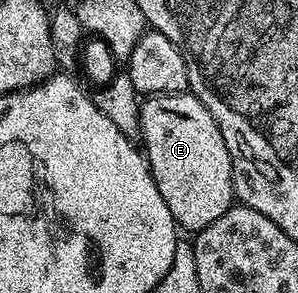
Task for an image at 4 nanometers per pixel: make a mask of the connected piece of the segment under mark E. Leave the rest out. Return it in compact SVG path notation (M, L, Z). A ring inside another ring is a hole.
M193 93L147 96L139 107L138 132L150 174L179 230L187 229L190 235L199 233L208 223L216 223L235 204L234 161L216 119L212 119L208 107Z

